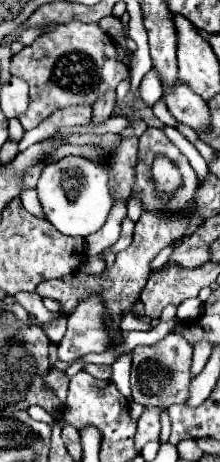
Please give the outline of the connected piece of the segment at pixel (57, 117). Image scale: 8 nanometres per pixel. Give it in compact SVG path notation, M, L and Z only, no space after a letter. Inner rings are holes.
M67 106L59 112L53 112L47 120L43 120L37 128L23 134L19 142L19 150L27 150L31 144L57 134L61 126L85 126L93 120L93 106Z

